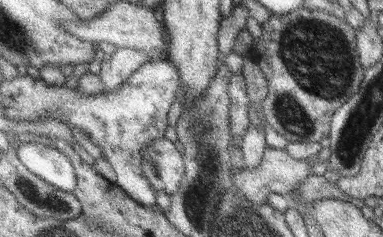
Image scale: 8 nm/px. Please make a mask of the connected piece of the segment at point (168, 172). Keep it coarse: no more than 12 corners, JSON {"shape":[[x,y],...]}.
{"shape":[[169,139],[149,145],[145,177],[170,197],[186,172],[183,154]]}

